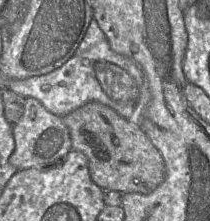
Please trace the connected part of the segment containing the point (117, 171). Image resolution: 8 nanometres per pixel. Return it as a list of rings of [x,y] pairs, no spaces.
[[[88,102],[62,117],[71,138],[72,149],[81,151],[88,159],[91,180],[101,189],[124,193],[149,194],[166,176],[159,150],[141,129],[111,107],[100,102]]]

